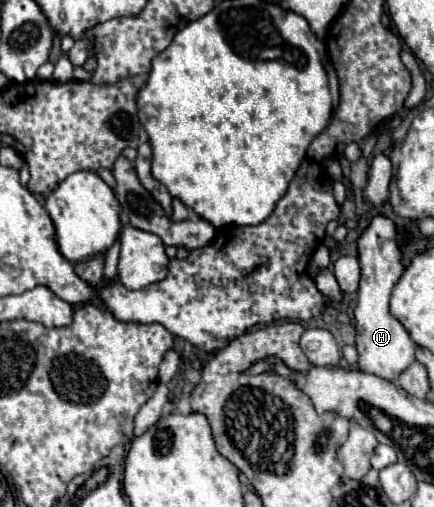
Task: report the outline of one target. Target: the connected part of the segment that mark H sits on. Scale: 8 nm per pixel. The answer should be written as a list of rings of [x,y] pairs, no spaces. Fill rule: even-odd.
[[[374,216],[370,226],[366,228],[366,232],[358,238],[358,260],[360,260],[360,288],[358,288],[358,304],[354,310],[356,316],[356,350],[358,350],[358,370],[360,372],[368,372],[374,376],[380,376],[384,380],[396,382],[398,376],[416,360],[414,352],[416,352],[416,344],[412,342],[410,334],[406,332],[406,328],[394,318],[390,316],[390,292],[394,288],[394,284],[400,280],[404,266],[402,266],[402,254],[400,254],[400,246],[398,246],[398,238],[402,238],[394,226],[392,220],[384,218],[384,216]]]

